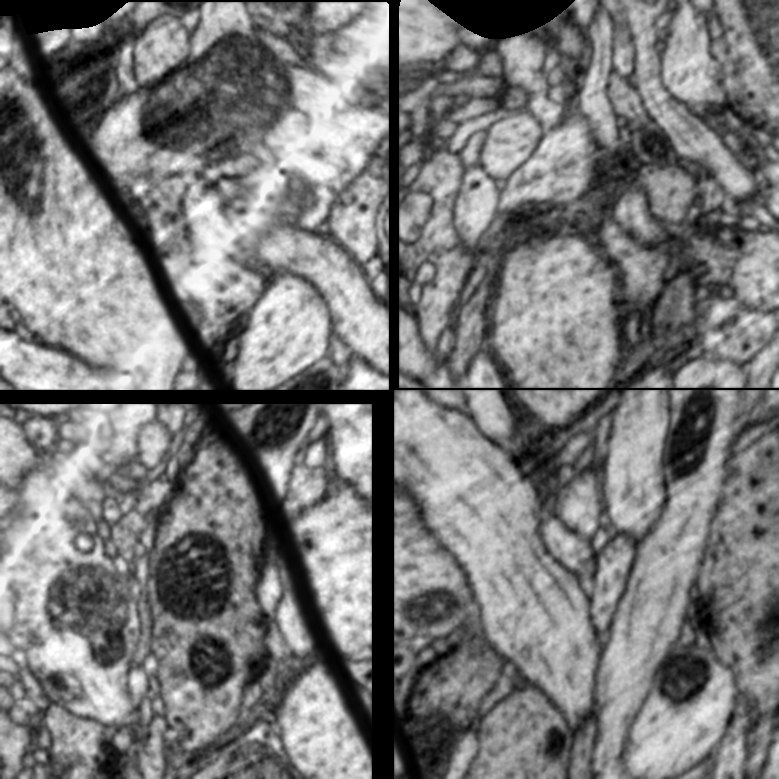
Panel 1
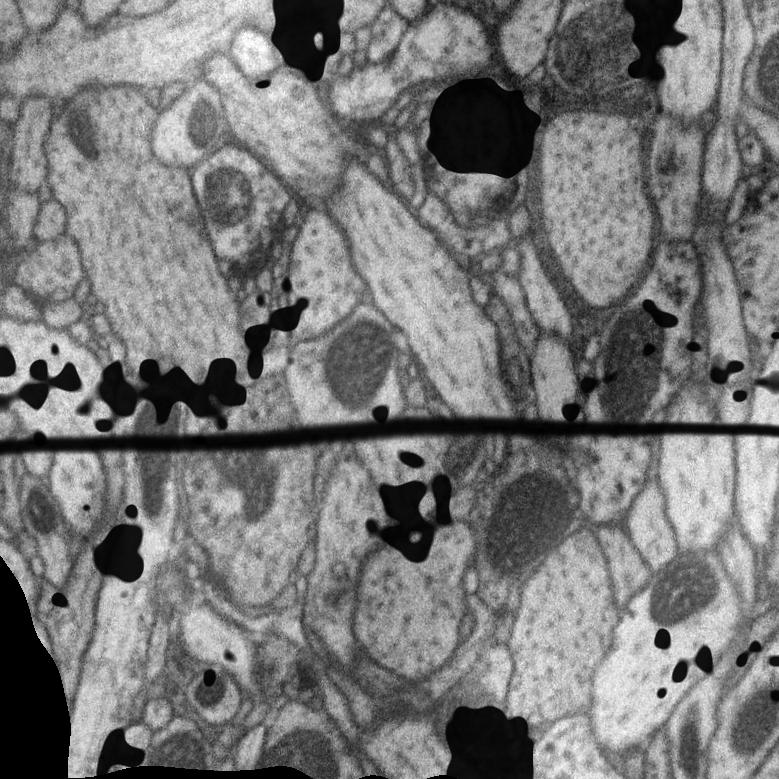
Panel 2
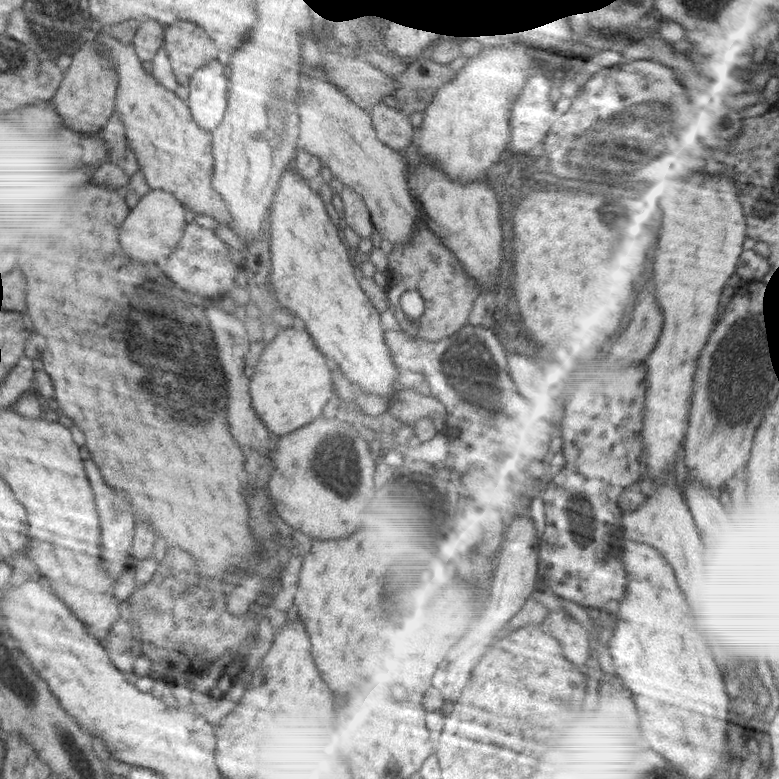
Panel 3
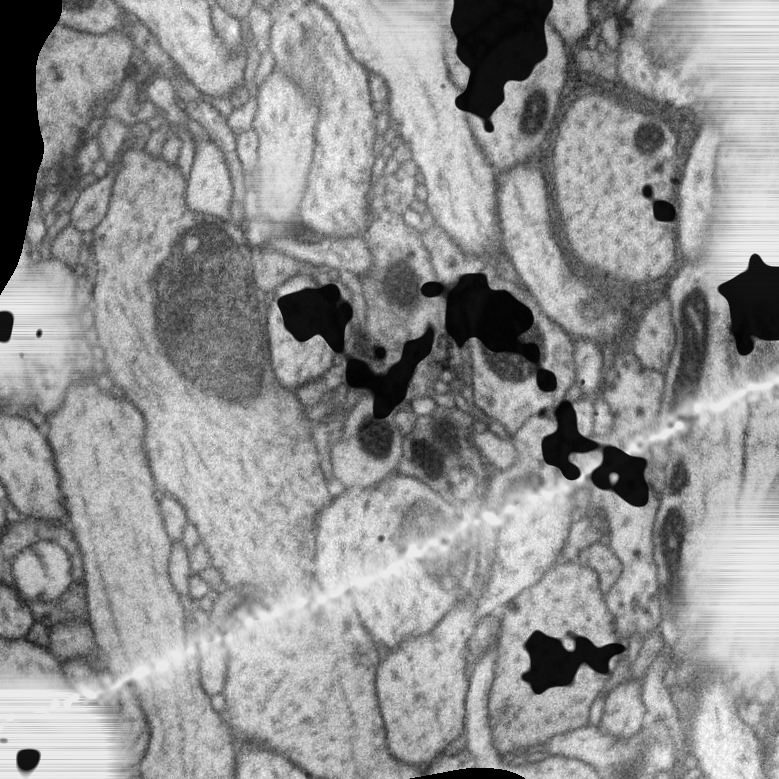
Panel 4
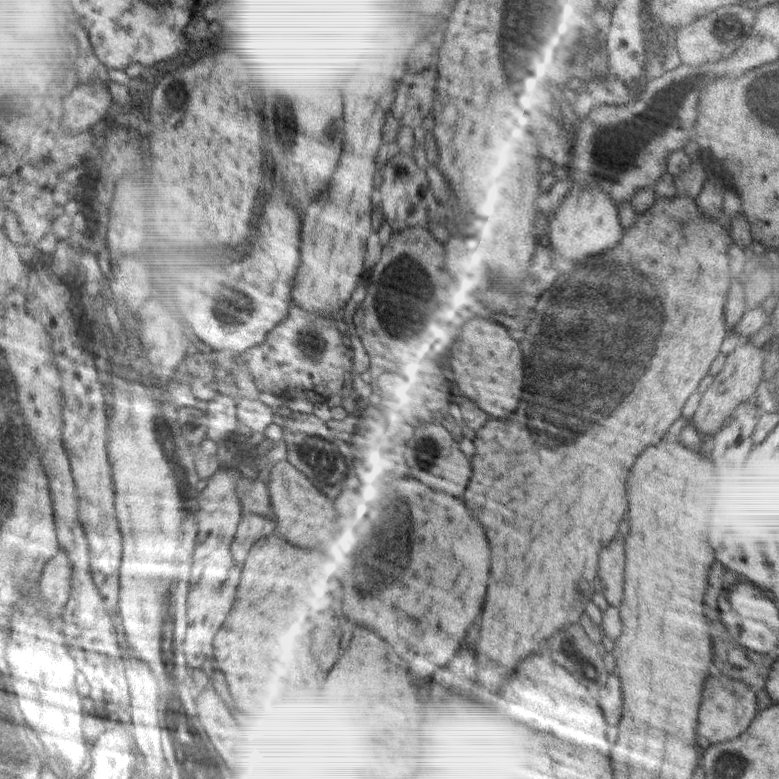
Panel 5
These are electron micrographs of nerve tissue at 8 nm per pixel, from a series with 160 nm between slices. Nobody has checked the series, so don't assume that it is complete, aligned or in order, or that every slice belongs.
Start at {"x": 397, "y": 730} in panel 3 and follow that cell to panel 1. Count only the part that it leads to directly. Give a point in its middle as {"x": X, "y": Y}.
{"x": 339, "y": 729}

